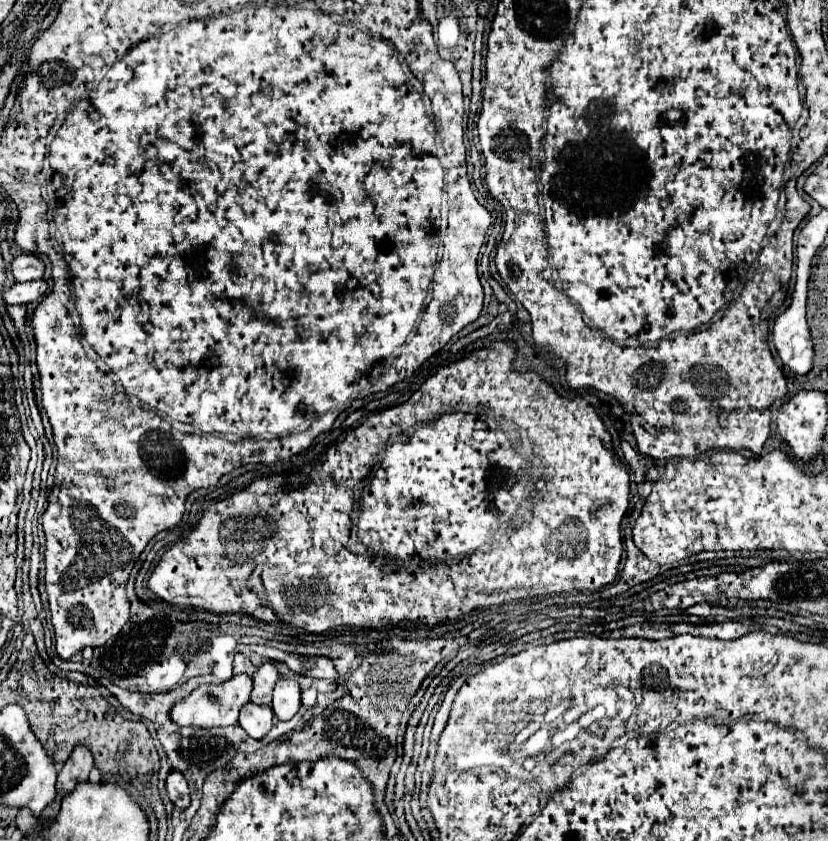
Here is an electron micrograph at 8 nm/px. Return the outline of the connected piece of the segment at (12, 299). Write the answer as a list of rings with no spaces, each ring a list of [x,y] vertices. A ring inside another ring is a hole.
[[[41,279],[41,281],[29,281],[29,283],[15,283],[11,289],[7,289],[3,293],[3,301],[7,305],[17,305],[17,303],[31,303],[39,297],[43,297],[47,291],[47,283]]]

